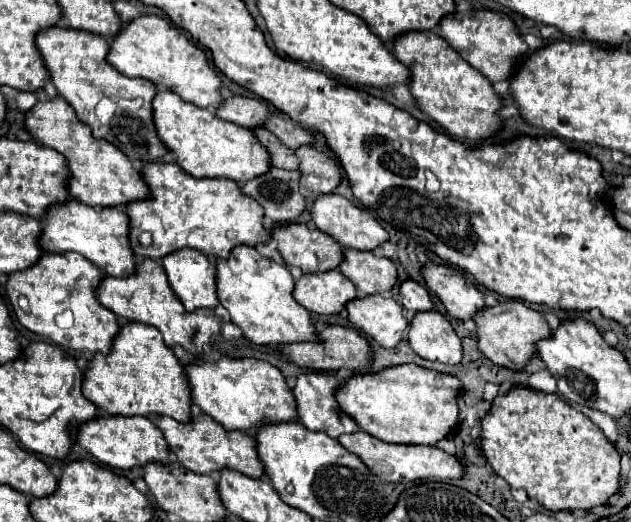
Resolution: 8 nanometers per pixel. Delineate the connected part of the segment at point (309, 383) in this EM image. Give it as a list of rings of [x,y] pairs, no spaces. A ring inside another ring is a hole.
[[[307,371],[297,377],[297,383],[293,387],[293,395],[297,401],[297,415],[299,415],[299,421],[309,431],[325,431],[333,439],[337,439],[341,433],[357,431],[357,423],[349,415],[345,415],[339,403],[335,401],[337,387],[339,387],[339,381],[335,377],[327,377],[319,371]]]

